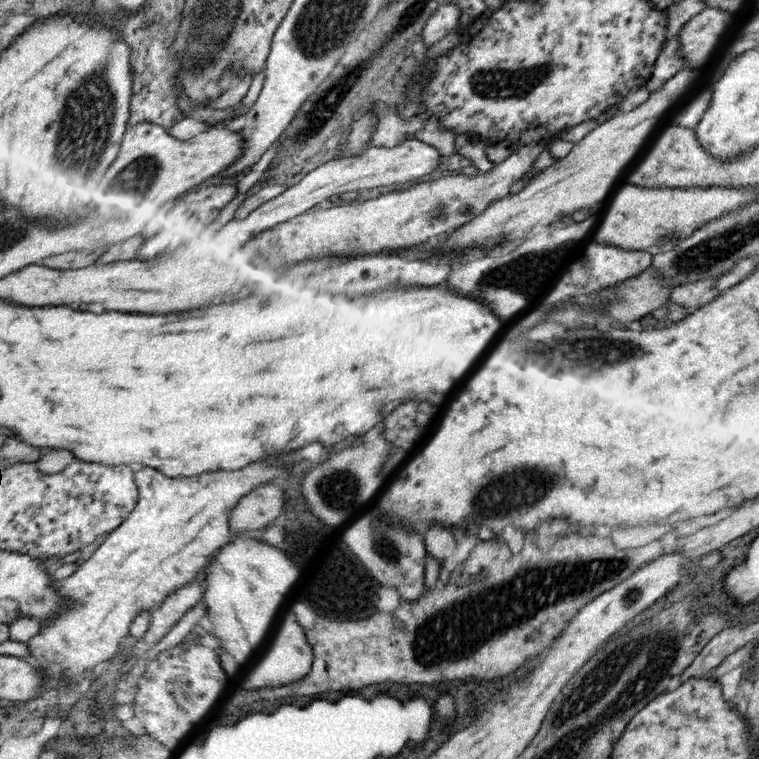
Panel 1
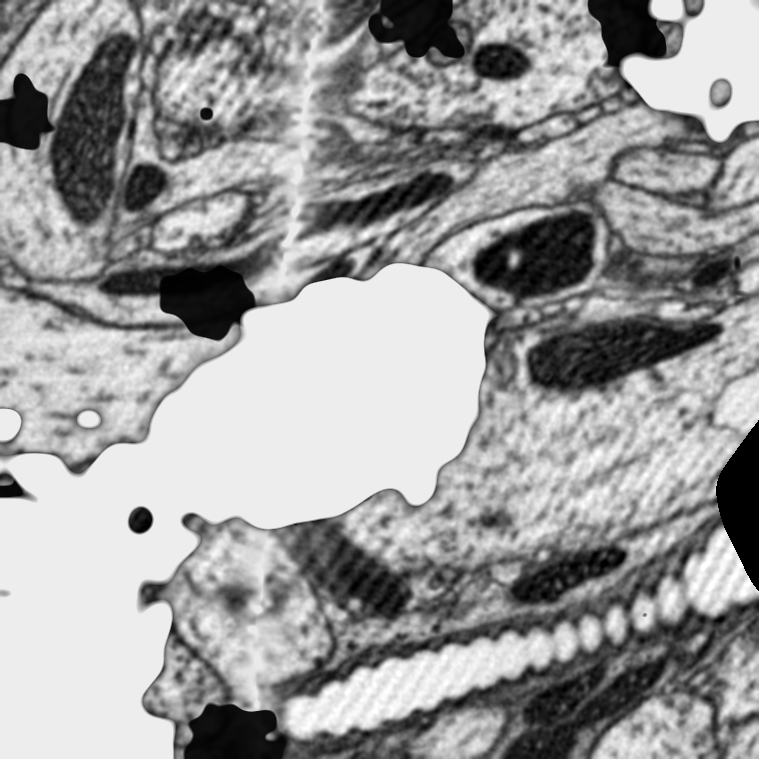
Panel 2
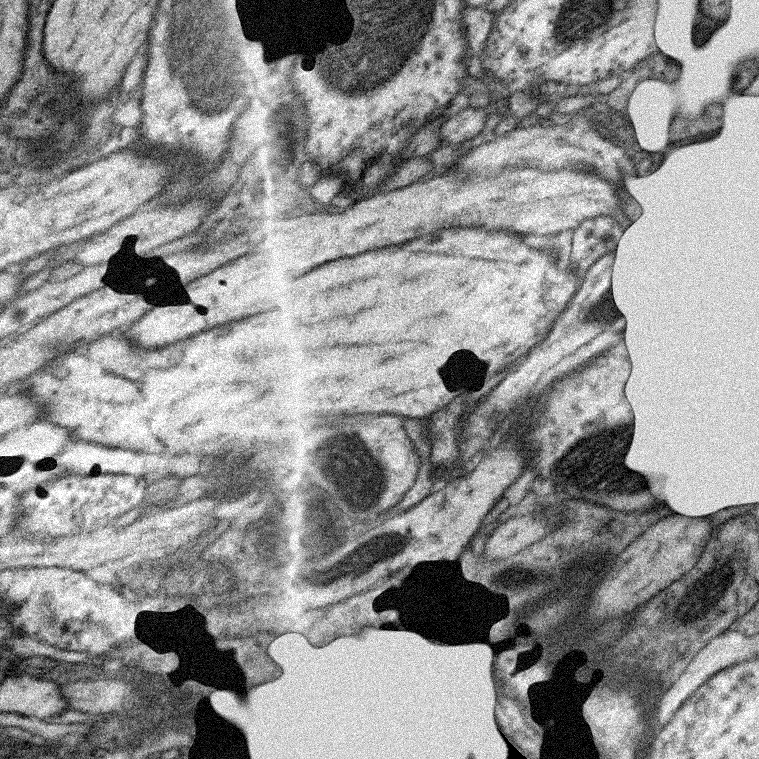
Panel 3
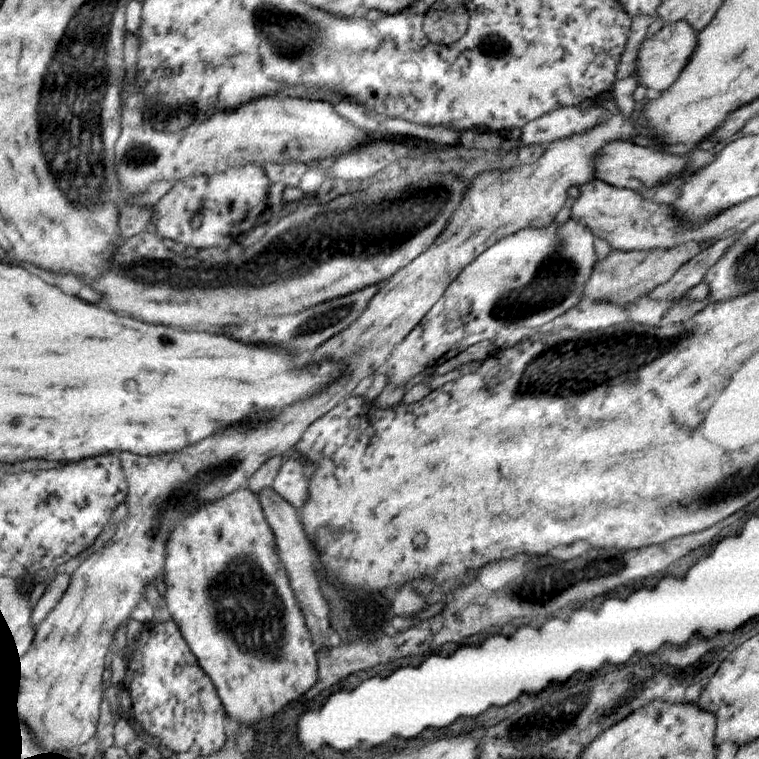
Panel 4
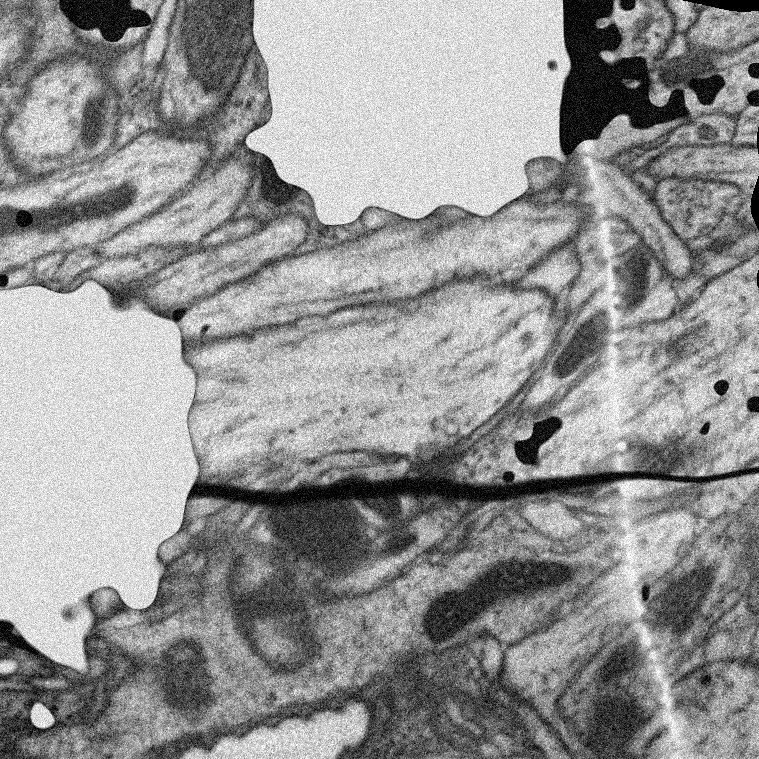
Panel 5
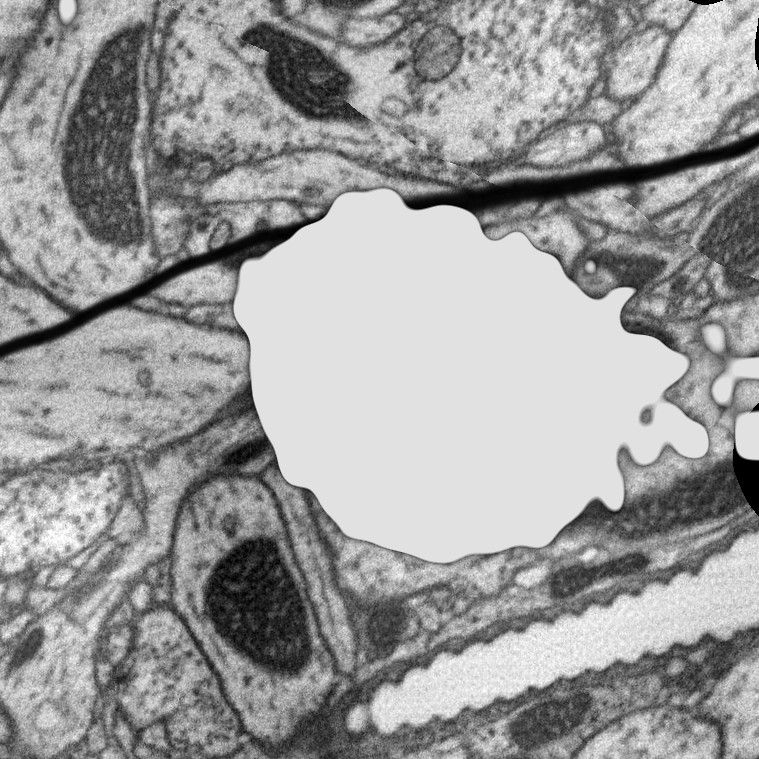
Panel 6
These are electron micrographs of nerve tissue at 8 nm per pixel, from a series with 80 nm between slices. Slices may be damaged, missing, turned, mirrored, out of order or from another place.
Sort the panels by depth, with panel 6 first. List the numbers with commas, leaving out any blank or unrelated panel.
6, 4, 2, 1, 5, 3

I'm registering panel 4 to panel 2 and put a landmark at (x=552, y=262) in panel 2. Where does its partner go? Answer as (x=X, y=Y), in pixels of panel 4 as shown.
(x=555, y=279)

